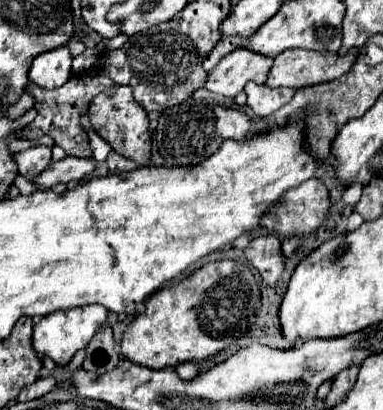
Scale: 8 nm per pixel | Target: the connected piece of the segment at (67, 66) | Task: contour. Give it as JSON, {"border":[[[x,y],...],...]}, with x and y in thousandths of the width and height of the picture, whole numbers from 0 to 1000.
{"border":[[[175,112],[102,132],[76,166],[76,195],[123,220],[164,210],[180,190],[185,190],[185,132]]]}

